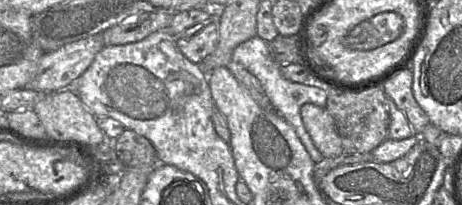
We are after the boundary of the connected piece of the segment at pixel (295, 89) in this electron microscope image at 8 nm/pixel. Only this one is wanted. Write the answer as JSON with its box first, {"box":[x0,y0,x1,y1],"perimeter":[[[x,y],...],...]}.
{"box":[232,36,327,164],"perimeter":[[[258,36],[250,38],[239,44],[232,53],[232,60],[239,63],[259,80],[263,90],[273,105],[274,110],[294,128],[297,136],[314,163],[317,164],[323,160],[323,155],[316,148],[303,124],[300,110],[306,103],[312,103],[320,107],[325,107],[327,103],[327,88],[318,84],[306,85],[285,79],[280,72],[281,65],[279,65],[270,54],[268,43]]]}

